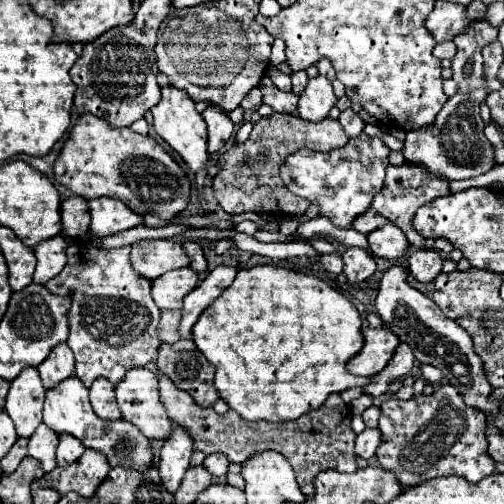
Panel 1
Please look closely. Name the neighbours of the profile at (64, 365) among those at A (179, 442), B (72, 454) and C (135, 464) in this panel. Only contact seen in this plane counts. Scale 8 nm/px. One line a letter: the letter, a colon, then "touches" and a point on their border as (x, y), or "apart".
A: apart
B: apart
C: touches (61, 381)

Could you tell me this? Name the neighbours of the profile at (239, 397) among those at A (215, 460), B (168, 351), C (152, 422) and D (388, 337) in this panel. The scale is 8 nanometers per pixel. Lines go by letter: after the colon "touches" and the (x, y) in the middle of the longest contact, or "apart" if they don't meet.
A: apart
B: touches (210, 362)
C: apart
D: touches (355, 355)

